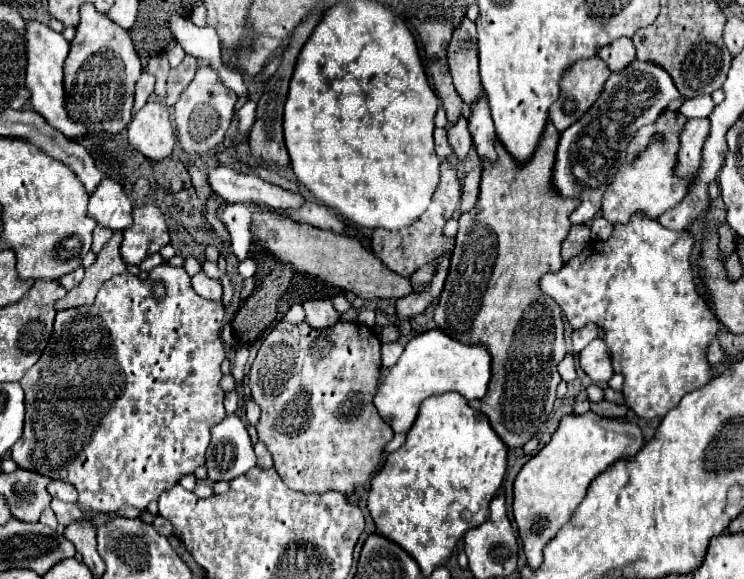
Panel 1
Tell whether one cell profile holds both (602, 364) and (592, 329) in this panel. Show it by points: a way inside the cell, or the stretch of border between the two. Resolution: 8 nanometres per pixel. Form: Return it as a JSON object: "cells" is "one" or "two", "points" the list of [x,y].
{"cells":"two","points":[[576,358],[579,357],[580,352],[584,351],[584,348],[588,347],[588,344],[592,343],[592,340],[595,340],[598,337]]}

